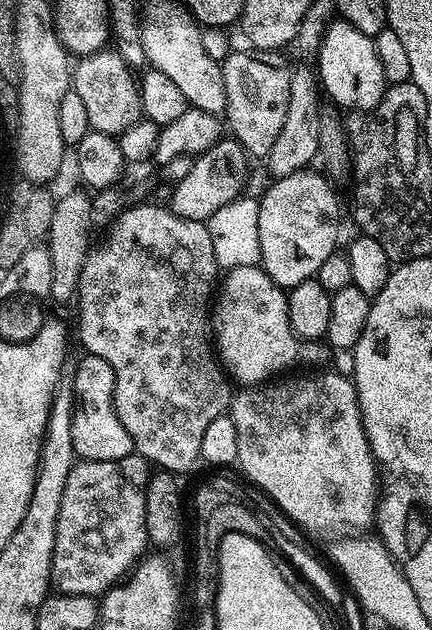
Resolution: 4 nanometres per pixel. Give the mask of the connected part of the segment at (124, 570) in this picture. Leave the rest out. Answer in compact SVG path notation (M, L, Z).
M136 454L99 462L78 459L67 474L55 522L52 587L62 596L104 597L137 568L150 547L145 525L145 491L151 465Z

